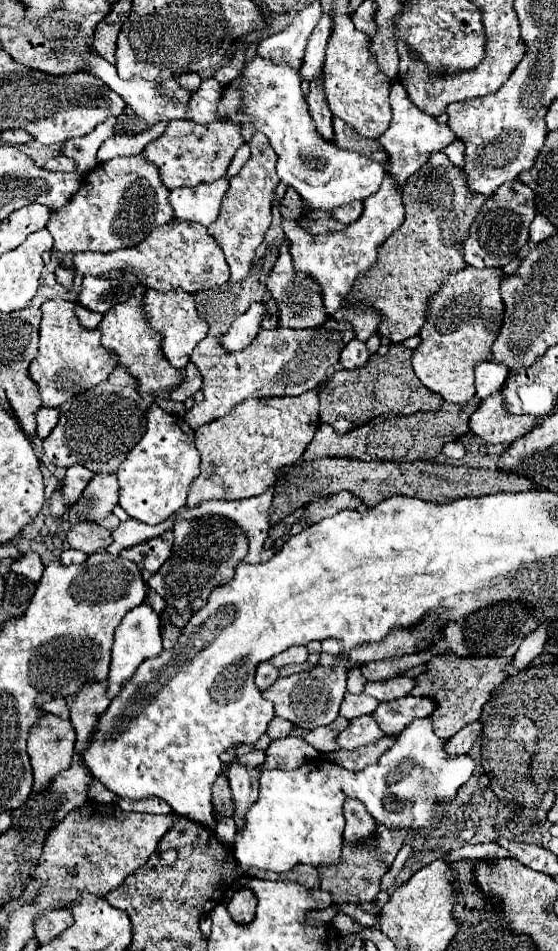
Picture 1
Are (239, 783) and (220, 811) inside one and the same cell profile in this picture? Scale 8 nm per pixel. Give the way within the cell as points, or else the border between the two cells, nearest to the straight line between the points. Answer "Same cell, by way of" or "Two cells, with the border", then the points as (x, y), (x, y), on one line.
Two cells, with the border (225, 771), (229, 781), (229, 786), (232, 792), (232, 801), (234, 804), (234, 814), (232, 817)

